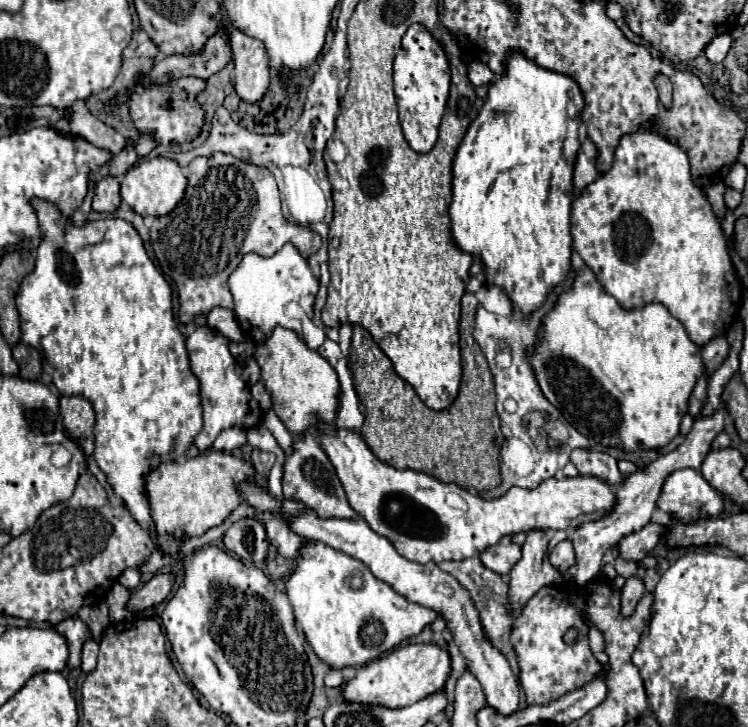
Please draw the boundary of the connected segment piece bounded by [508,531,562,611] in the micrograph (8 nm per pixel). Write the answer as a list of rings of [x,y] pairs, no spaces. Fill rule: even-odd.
[[[528,531],[526,543],[522,545],[522,559],[510,571],[510,609],[520,611],[540,587],[556,585],[560,581],[562,575],[548,559],[548,533]]]

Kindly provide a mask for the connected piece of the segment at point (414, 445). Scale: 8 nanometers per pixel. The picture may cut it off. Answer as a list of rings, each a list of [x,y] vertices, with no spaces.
[[[466,293],[462,297],[460,319],[460,349],[464,373],[458,399],[448,409],[428,409],[420,401],[416,391],[394,373],[390,359],[374,343],[372,335],[360,325],[354,327],[352,335],[350,371],[366,417],[362,439],[380,461],[396,469],[420,471],[444,483],[456,483],[464,489],[472,487],[476,491],[486,491],[500,485],[500,445],[496,439],[504,437],[500,433],[500,423],[496,423],[494,379],[488,369],[486,357],[472,337],[476,307],[476,295]]]

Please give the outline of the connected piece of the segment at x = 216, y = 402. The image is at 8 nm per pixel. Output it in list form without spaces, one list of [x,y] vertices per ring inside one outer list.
[[[196,327],[196,331],[186,339],[186,349],[190,357],[190,367],[196,379],[200,381],[200,399],[202,399],[202,413],[204,413],[204,427],[196,435],[194,445],[200,451],[208,451],[216,439],[216,435],[228,427],[244,427],[250,429],[254,427],[262,411],[254,397],[250,395],[250,389],[246,381],[242,379],[242,367],[236,363],[236,359],[228,351],[230,341],[220,335],[216,329],[210,327]]]

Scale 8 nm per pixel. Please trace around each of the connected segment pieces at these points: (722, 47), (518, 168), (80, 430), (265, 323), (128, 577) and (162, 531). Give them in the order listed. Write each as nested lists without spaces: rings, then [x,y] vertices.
[[[730,33],[716,35],[716,39],[712,39],[708,43],[708,47],[704,49],[704,53],[706,53],[706,57],[708,57],[710,63],[720,63],[726,57],[730,45],[732,45],[732,35]]]
[[[510,51],[504,61],[504,73],[488,89],[486,103],[468,127],[452,169],[452,235],[460,249],[480,255],[488,271],[488,281],[502,287],[514,309],[522,313],[536,311],[546,293],[566,275],[548,275],[548,271],[570,269],[570,207],[572,207],[572,169],[580,141],[574,119],[584,109],[584,97],[578,83],[564,73],[548,71],[526,59],[520,51]]]
[[[62,395],[60,397],[60,415],[64,421],[66,433],[72,439],[82,441],[82,439],[92,437],[96,419],[94,419],[94,409],[88,399],[84,399],[80,395],[74,395],[74,397]]]
[[[286,243],[278,253],[272,257],[262,257],[256,253],[244,255],[238,269],[228,279],[230,293],[234,297],[234,313],[236,319],[244,331],[246,337],[252,341],[266,339],[276,325],[282,325],[286,329],[296,331],[302,335],[300,319],[294,319],[286,313],[286,307],[290,303],[300,305],[306,315],[312,315],[314,297],[318,293],[318,279],[312,275],[308,267],[308,259],[294,247],[292,243]]]
[[[126,569],[118,577],[118,583],[124,585],[124,587],[128,587],[128,589],[134,589],[138,585],[138,581],[140,581],[140,571],[136,571],[136,569]]]
[[[200,453],[184,463],[164,461],[144,477],[144,493],[150,503],[150,515],[156,535],[164,537],[202,537],[208,529],[220,525],[240,503],[236,485],[242,479],[254,479],[254,469],[248,461],[236,459],[230,453]]]

